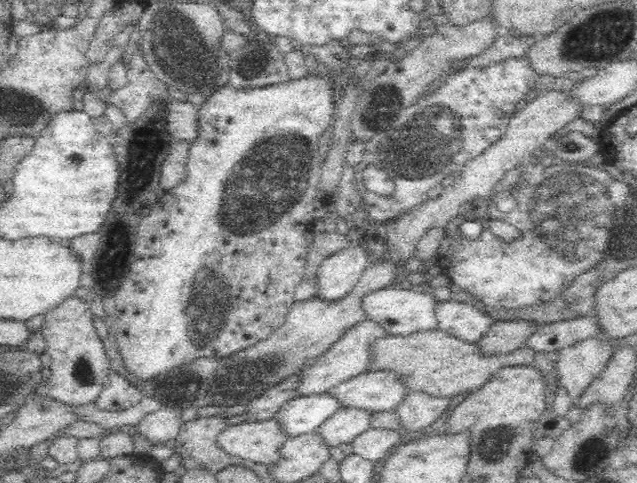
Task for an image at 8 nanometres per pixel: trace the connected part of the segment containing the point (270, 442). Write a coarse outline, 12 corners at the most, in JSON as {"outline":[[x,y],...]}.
{"outline":[[271,419],[216,433],[224,454],[264,465],[285,439]]}

